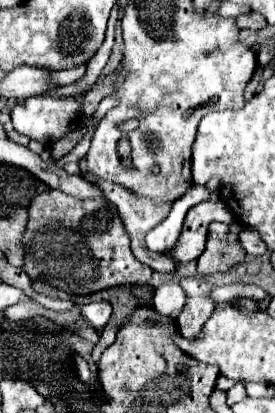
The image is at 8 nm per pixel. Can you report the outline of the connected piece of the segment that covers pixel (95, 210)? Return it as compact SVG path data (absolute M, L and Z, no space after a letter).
M60 190L38 194L30 202L30 218L22 246L24 272L30 280L50 282L50 286L74 296L126 284L148 284L152 276L152 268L138 262L130 250L130 236L118 208L104 198L80 200Z

